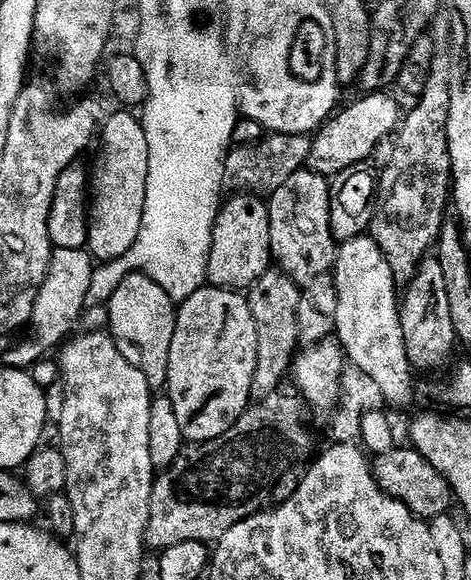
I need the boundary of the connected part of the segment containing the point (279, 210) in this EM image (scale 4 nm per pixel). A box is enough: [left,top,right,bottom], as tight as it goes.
[269,168,338,284]

